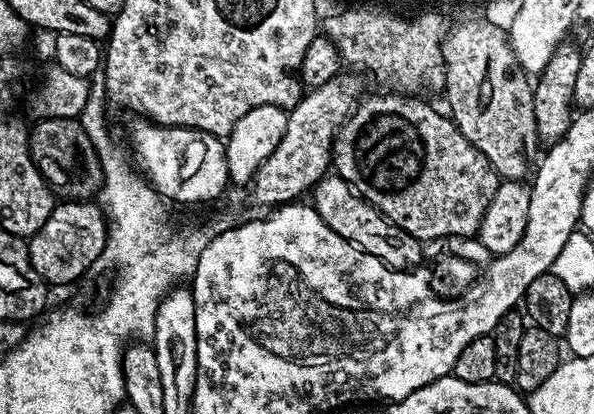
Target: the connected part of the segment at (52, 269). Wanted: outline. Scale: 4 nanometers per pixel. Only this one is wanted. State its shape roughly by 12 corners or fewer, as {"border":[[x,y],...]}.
{"border":[[55,203],[25,237],[47,286],[88,266],[100,232],[81,203]]}

